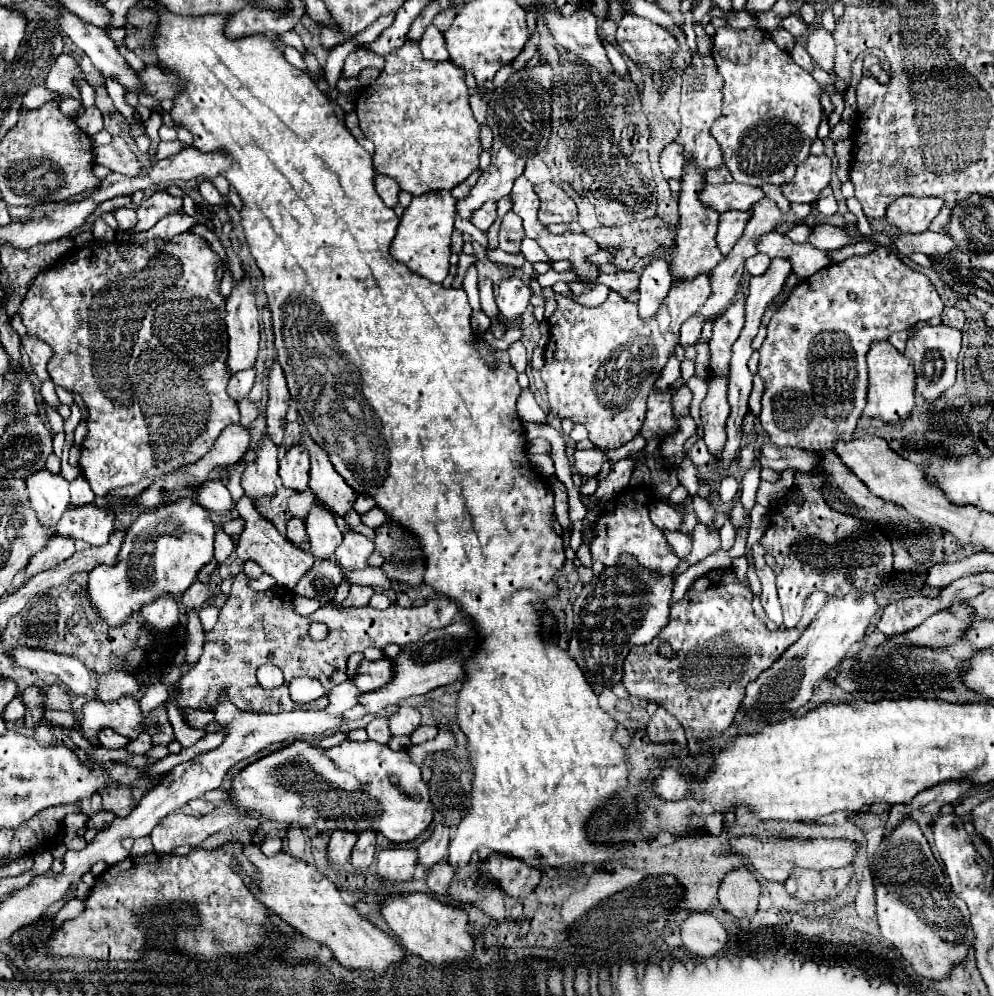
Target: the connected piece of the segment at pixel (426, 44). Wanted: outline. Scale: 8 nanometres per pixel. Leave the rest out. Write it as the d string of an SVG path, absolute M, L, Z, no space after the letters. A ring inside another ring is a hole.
M429 26L419 42L419 48L423 52L423 56L427 56L427 60L447 60L447 48L443 44L443 34L435 28L435 26Z

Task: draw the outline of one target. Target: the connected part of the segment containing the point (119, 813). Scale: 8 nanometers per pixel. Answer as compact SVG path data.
M107 788L107 792L101 792L101 796L105 812L111 812L115 818L127 818L135 808L133 794L127 792L127 788Z

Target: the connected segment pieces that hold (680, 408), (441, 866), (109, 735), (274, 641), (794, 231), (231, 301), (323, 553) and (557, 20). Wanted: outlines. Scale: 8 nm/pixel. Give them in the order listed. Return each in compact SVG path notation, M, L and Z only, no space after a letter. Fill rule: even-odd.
M687 386L679 388L679 392L675 394L675 400L673 400L673 408L675 408L675 414L679 414L681 418L685 416L685 408L689 408L689 402L691 402L691 390Z
M443 858L443 860L439 860L439 862L431 868L431 872L429 872L429 876L427 876L427 886L429 886L429 890L431 890L435 896L441 898L441 896L447 894L447 888L449 888L451 878L453 878L451 866L447 864L447 858Z
M105 728L103 732L99 732L99 742L101 742L101 746L107 748L107 750L123 750L123 748L127 748L127 744L129 744L131 740L125 738L125 736L121 736L121 734L117 734L117 732L111 730L111 728Z
M239 572L233 578L231 594L221 608L219 622L205 638L205 648L199 662L177 682L177 690L171 690L167 704L175 704L185 718L185 710L215 710L215 702L225 692L227 700L233 702L243 712L255 714L279 714L285 710L323 710L327 706L327 696L321 696L307 704L297 704L289 696L289 682L295 676L309 676L321 682L329 692L333 686L347 680L347 660L355 652L363 652L369 646L385 648L395 642L405 646L419 642L429 630L445 628L455 616L461 616L461 608L447 598L433 598L425 606L415 608L337 608L327 604L315 614L301 618L293 612L293 592L287 588L273 586L265 592L255 592L247 586L247 578ZM313 622L323 622L329 628L325 640L315 642L309 636L309 626ZM263 664L273 664L283 670L285 682L277 690L265 690L259 686L255 672Z
M799 224L799 226L793 226L793 228L787 232L787 238L789 238L791 242L795 242L795 244L805 244L805 242L809 240L811 232L813 232L813 226L809 226L809 224Z
M243 274L239 284L225 298L225 324L229 336L229 370L231 374L237 370L251 368L257 358L259 348L259 310L255 302L255 292L251 286L251 276Z
M313 504L305 520L307 536L311 540L311 554L317 560L335 560L335 550L343 540L341 530L335 524L335 518L327 508Z
M579 6L569 18L549 12L545 14L545 20L557 44L567 48L567 52L577 56L577 60L593 66L601 74L601 80L609 82L615 70L599 40L597 16L587 6Z

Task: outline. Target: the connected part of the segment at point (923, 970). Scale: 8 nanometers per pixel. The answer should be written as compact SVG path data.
M907 818L877 848L869 860L875 898L877 922L883 938L893 944L913 970L927 980L947 980L951 970L959 966L973 946L973 932L967 906L945 880L929 842L917 822Z

